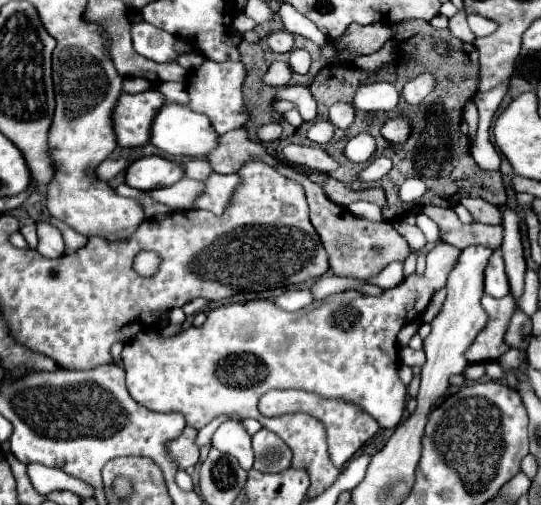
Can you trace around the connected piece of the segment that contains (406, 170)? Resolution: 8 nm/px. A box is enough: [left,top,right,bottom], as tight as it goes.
[330,19,507,221]

